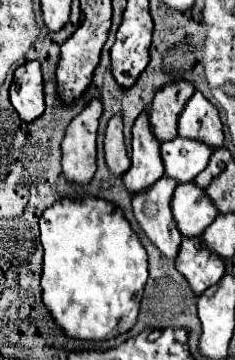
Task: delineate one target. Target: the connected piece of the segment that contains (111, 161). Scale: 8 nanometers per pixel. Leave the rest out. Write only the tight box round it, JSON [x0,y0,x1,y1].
[105,114,129,176]

